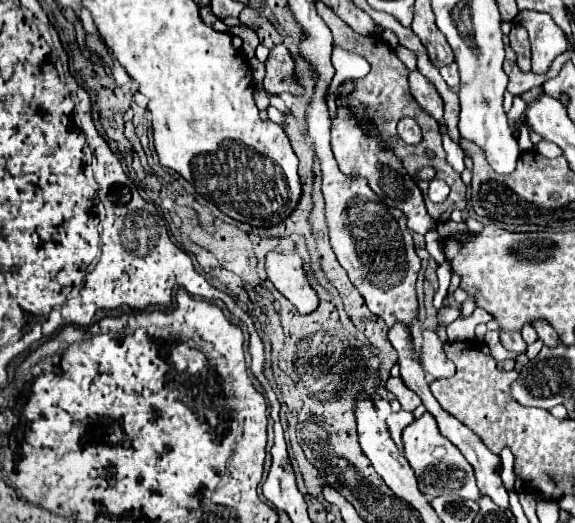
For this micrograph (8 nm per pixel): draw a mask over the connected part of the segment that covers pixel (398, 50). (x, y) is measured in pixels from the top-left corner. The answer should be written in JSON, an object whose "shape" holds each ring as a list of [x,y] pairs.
{"shape":[[[398,45],[394,50],[396,55],[399,57],[399,59],[401,59],[409,71],[418,69],[417,57],[412,51],[401,45]]]}

